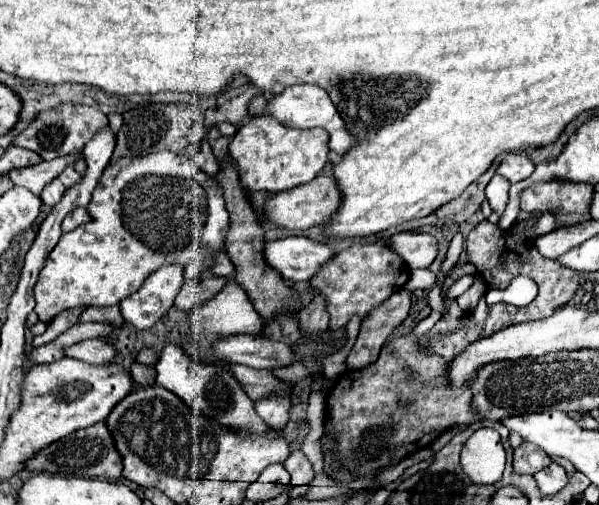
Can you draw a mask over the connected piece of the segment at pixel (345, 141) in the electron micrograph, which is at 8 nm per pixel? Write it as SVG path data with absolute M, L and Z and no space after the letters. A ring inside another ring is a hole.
M293 85L293 87L287 87L283 93L271 95L269 101L267 101L265 115L271 115L277 121L281 121L283 125L295 127L295 129L323 127L325 131L329 131L329 135L331 135L329 147L337 155L341 155L341 153L345 153L345 149L353 147L353 137L349 137L349 131L345 129L345 123L341 121L341 115L337 113L329 95L323 89L319 89L317 85Z

